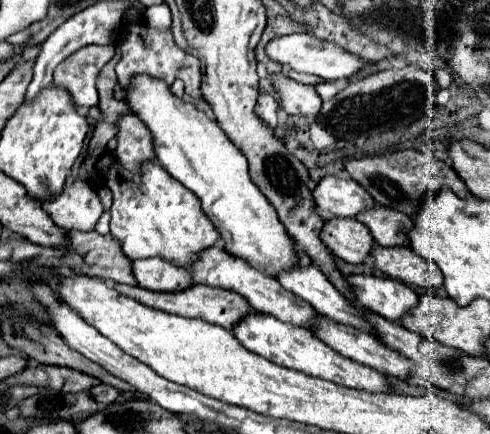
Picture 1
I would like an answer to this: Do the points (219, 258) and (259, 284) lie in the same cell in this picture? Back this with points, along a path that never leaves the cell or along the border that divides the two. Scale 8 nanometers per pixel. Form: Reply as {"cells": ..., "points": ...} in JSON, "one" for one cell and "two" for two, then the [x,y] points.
{"cells":"one","points":[[226,258],[245,282],[256,286]]}

